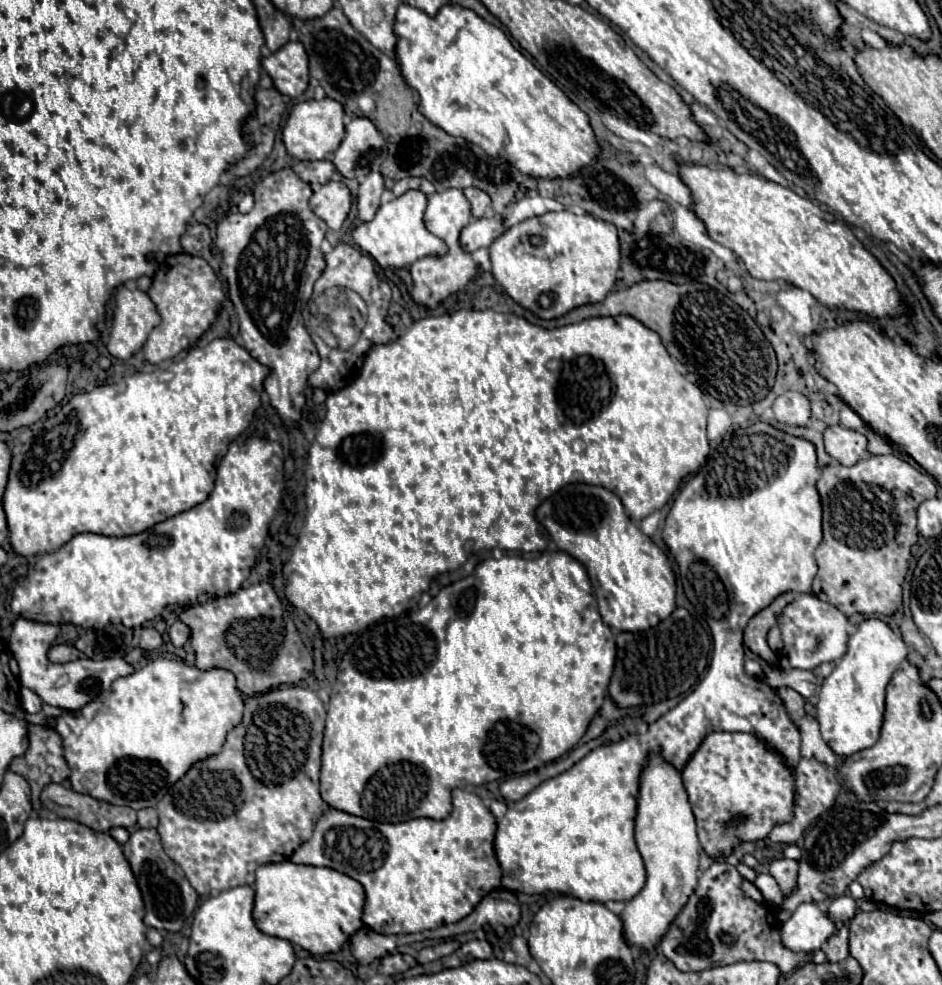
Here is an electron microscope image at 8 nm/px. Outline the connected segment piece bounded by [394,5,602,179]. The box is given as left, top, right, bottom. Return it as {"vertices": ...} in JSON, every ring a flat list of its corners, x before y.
{"vertices":[[400,5,398,7,398,13,396,13,396,27,394,27,396,35,400,37,398,39,398,47,396,47,396,55,400,59,400,71,402,71,402,77,406,79,406,83,410,87,414,87,418,93,420,93,420,113,426,115,434,125,442,127,446,133,450,135,456,135,456,137,464,137,466,141,482,147,490,157,502,157,506,159,508,163,516,165,516,169,524,175,530,175,530,177,536,177,536,179,556,179,556,177,570,177,574,173,578,173,582,167,588,167,588,165,594,165,596,159,600,157,602,153,602,147,598,145,596,141,596,135,592,131,592,125,590,125,590,119,588,115,574,103,566,97,566,93,554,85,552,79,548,79,540,69,536,69,532,65,532,61,528,61,512,43,510,39,494,25,486,23,484,19,480,19,474,11,470,9,464,9,464,7,458,7,458,5,444,5,436,17,428,17,424,11,418,11,416,7,410,7,410,5]]}

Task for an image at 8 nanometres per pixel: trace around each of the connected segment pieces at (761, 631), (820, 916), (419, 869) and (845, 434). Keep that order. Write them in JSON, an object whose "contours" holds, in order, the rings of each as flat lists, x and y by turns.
{"contours":[[[782,593,778,595,778,599,774,599,774,603,770,603,770,607,762,609,758,615,754,615,750,619,750,623,746,625,746,631,744,631,744,645,754,653,754,655,760,655,764,661,768,661,770,665,774,665,774,651,768,647,766,643,766,635,768,635,768,629,772,625,776,625,776,617,778,617,778,611,776,609,784,609,790,601,794,599,794,593]],[[800,903,794,915,782,925,782,945,790,951,812,953,836,931,834,923,814,903]],[[454,789,452,799,454,811,450,817,434,823,430,823,428,817,410,819,404,823,378,823,338,809,328,809,316,823,314,835,302,843,302,847,298,847,290,859,294,863,330,867,362,883,366,891,362,921,382,935,418,933,446,923,456,923,470,915,484,895,500,887,502,869,494,853,496,819,484,807,482,799,462,789]],[[832,425,824,431,824,449,842,465,854,465,856,461,870,457,866,437,842,425]]]}

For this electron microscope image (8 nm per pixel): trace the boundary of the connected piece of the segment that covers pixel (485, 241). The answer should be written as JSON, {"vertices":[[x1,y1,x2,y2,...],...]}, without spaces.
{"vertices":[[490,217,490,219,474,219,470,221,462,233,460,233,460,245,466,253,472,253,480,247,490,247,498,235,502,235,506,229,502,225,502,219]]}

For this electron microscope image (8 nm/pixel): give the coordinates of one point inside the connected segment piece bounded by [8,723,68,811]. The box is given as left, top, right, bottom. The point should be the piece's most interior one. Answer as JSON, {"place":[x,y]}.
{"place":[43,760]}

